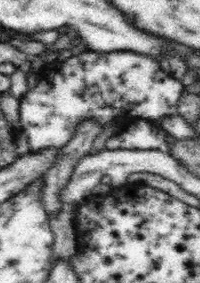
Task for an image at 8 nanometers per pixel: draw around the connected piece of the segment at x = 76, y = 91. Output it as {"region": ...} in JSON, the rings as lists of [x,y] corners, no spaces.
{"region":[[[128,51],[82,53],[82,55],[67,58],[63,62],[47,64],[44,73],[38,77],[37,85],[19,100],[18,118],[20,118],[22,130],[28,137],[29,151],[40,151],[46,147],[61,148],[70,141],[76,125],[84,119],[95,119],[103,127],[110,121],[122,126],[140,118],[156,122],[168,115],[176,115],[178,101],[180,101],[183,90],[184,87],[180,80],[171,74],[166,74],[154,59],[150,59],[146,55],[128,53]]]}

